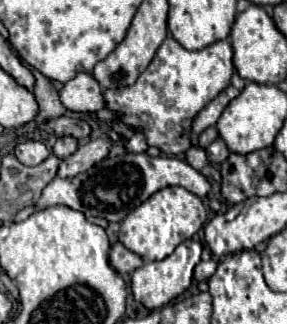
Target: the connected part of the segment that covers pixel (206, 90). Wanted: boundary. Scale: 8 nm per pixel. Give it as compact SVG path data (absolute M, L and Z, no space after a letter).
M168 36L158 48L150 66L138 76L132 86L106 90L106 104L118 118L138 132L144 132L150 146L160 148L164 154L184 154L190 142L192 122L198 112L214 100L226 86L230 86L234 74L232 44L226 40L214 42L202 50L186 50L172 36Z

